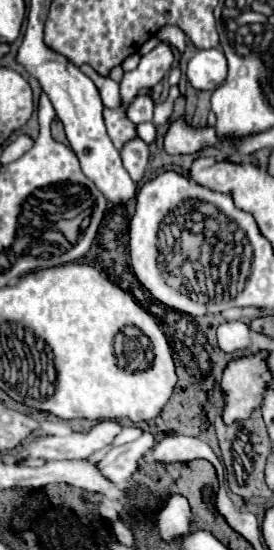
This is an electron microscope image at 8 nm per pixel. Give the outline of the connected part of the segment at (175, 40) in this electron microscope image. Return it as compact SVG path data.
M165 26L165 28L161 28L157 32L157 38L163 40L163 42L167 42L167 44L171 44L171 46L175 46L180 53L183 53L185 50L185 34L177 26Z

